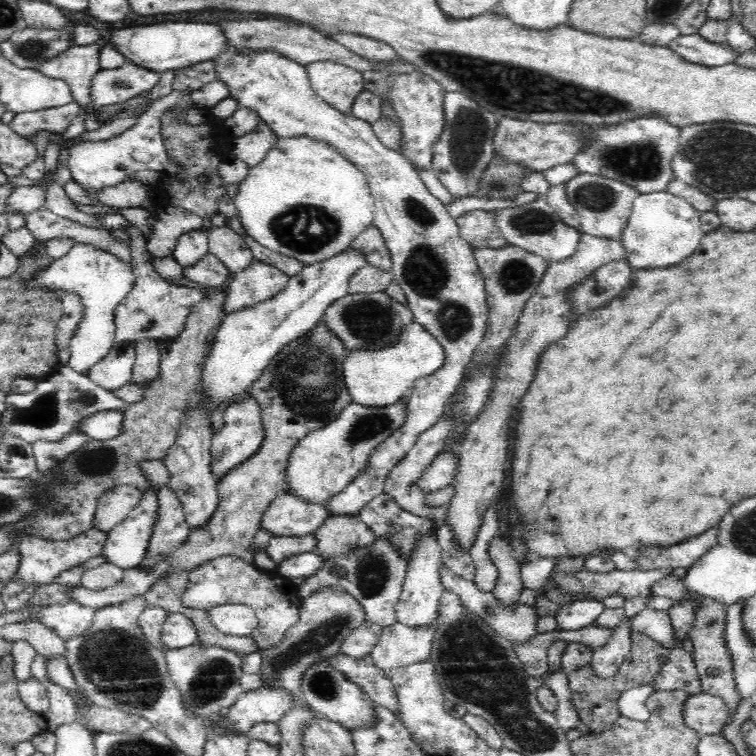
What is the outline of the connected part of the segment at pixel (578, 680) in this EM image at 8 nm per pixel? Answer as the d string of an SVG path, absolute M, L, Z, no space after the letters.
M633 631L631 651L628 656L623 658L620 668L614 676L600 677L591 665L576 669L570 673L570 689L573 693L573 704L578 710L582 721L587 726L589 732L606 732L612 723L618 720L619 700L624 692L644 684L650 684L660 672L662 665L668 660L671 651L658 644L640 631Z

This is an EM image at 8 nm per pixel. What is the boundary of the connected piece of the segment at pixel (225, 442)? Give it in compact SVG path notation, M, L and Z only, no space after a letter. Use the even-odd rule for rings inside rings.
M247 397L241 403L228 405L224 410L223 418L224 426L211 440L210 473L216 483L222 481L232 468L248 460L260 448L263 439L262 419L258 404L253 398Z

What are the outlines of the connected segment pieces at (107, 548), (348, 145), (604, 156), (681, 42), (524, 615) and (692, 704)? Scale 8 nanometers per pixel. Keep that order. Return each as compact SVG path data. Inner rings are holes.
M152 484L152 488L143 493L140 504L135 506L120 524L107 532L106 542L101 550L106 563L125 571L141 564L153 529L158 490L159 486Z
M226 43L222 52L219 52L210 61L214 65L216 79L226 85L229 96L232 96L241 108L254 110L261 122L276 137L309 136L312 139L328 141L338 147L348 160L361 169L374 198L373 226L380 230L391 254L393 279L402 287L407 300L406 305L414 315L415 322L421 324L424 330L434 336L434 339L438 340L438 343L446 349L445 366L434 372L433 375L423 376L414 381L410 398L406 403L404 424L372 451L367 465L362 468L361 474L354 480L354 483L350 483L327 504L329 516L359 516L362 510L384 491L386 476L390 474L391 468L394 468L394 465L398 464L414 446L418 435L430 428L442 416L447 401L460 384L472 353L485 340L489 320L485 276L482 275L474 255L474 248L460 237L457 223L449 215L443 202L426 187L418 170L402 156L400 151L382 146L375 137L371 124L352 114L342 114L332 108L323 98L320 98L312 88L308 67L305 64L300 64L297 60L282 55L274 49L259 51L237 49L230 43Z
M654 115L636 120L626 120L625 123L620 124L592 127L594 127L594 142L584 152L580 152L576 156L576 160L572 160L580 173L593 172L612 179L626 181L642 193L667 190L668 183L674 178L671 160L675 156L680 128L670 125Z
M698 34L679 36L667 46L676 56L690 64L700 66L724 66L739 55L721 44L714 44Z
M446 565L438 569L441 585L444 589L450 589L450 591L457 592L462 597L462 603L469 608L470 611L476 611L478 615L482 617L492 627L498 635L506 637L512 644L521 643L528 640L531 636L536 633L536 621L538 620L538 613L534 606L518 604L516 610L507 610L501 606L501 602L498 602L492 592L484 594L480 592L474 581L464 580L461 577L456 576Z
M699 693L686 702L685 720L688 727L702 735L720 735L731 723L731 707L718 696Z

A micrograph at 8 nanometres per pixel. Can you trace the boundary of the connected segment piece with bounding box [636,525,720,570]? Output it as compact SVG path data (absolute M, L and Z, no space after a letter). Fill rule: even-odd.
M719 525L713 526L702 534L690 537L688 540L672 543L664 547L656 558L637 558L638 569L649 568L688 568L704 554L715 550L720 540Z

